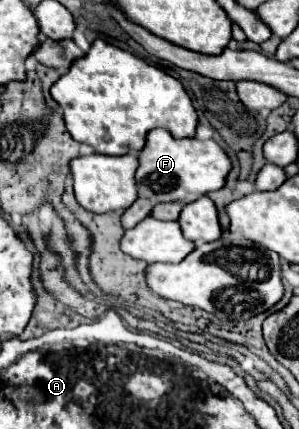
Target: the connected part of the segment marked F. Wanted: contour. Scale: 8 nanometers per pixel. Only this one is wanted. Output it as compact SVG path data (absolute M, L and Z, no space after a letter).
M155 129L147 135L147 147L139 151L139 195L155 199L155 203L177 201L181 205L193 203L199 197L217 191L225 185L233 163L229 155L215 143L199 139L177 139L167 129Z

